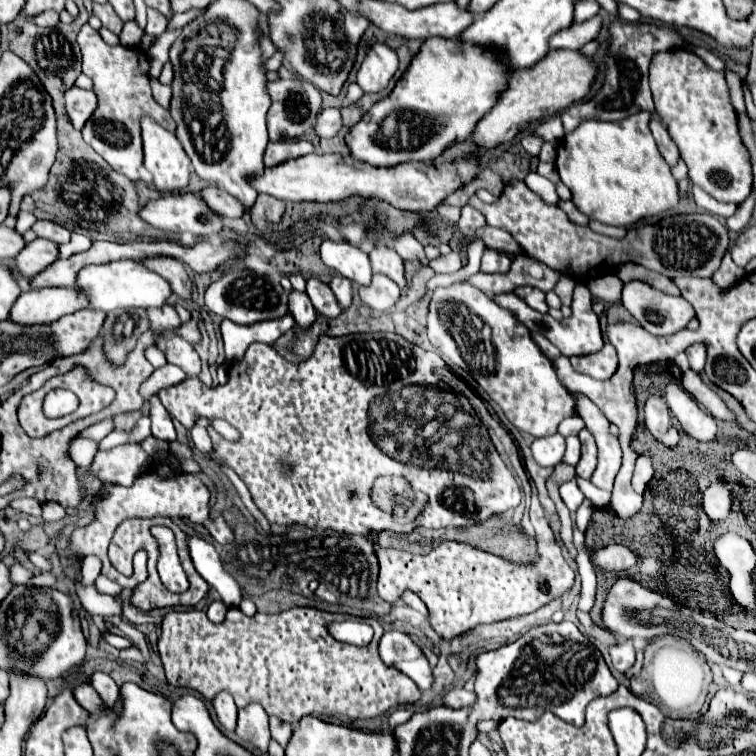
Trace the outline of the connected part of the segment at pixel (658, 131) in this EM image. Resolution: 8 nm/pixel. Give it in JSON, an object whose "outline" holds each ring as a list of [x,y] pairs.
{"outline":[[[654,117],[654,119],[650,121],[650,131],[652,131],[652,135],[654,135],[654,139],[656,139],[656,145],[658,145],[660,153],[662,153],[662,157],[666,159],[666,163],[674,167],[676,161],[678,161],[678,147],[676,147],[676,143],[670,139],[666,127]]]}

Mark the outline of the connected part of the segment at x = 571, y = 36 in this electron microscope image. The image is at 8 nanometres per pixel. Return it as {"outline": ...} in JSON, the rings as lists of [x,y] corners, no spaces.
{"outline":[[[594,15],[592,19],[588,19],[584,23],[572,23],[570,27],[558,31],[550,39],[550,49],[576,49],[578,51],[588,41],[596,39],[600,27],[602,27],[602,17],[600,15]]]}

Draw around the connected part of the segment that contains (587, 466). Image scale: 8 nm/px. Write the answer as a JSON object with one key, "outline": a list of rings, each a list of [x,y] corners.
{"outline":[[[582,429],[578,433],[578,439],[582,443],[582,457],[580,461],[576,463],[576,475],[578,477],[592,477],[594,469],[596,469],[596,443],[594,443],[594,437],[588,429]]]}

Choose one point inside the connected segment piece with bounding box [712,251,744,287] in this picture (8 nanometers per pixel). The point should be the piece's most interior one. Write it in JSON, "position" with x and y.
{"position":[727,273]}

